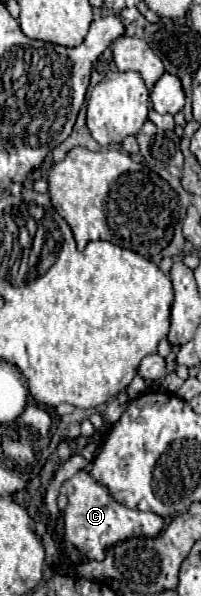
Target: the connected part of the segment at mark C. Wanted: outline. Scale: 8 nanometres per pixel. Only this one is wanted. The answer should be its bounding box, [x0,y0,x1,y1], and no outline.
[60,471,164,561]

